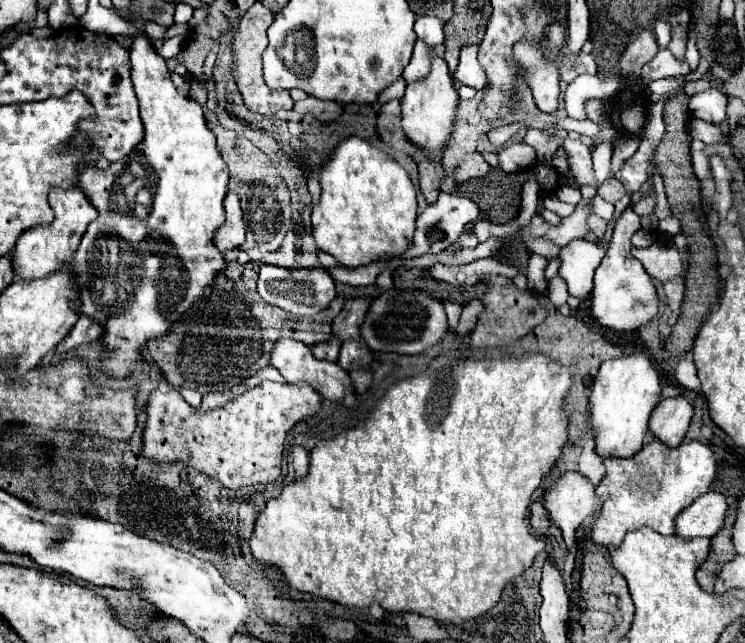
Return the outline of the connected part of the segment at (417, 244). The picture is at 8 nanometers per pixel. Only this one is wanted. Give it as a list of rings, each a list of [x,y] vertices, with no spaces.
[[[440,193],[438,203],[432,207],[426,207],[418,219],[416,219],[416,233],[414,233],[414,245],[402,255],[404,259],[412,259],[418,255],[426,255],[426,253],[440,253],[446,247],[450,247],[458,235],[468,227],[468,223],[478,221],[480,209],[474,201],[470,201],[468,197],[458,197],[458,195],[448,195],[448,193]]]

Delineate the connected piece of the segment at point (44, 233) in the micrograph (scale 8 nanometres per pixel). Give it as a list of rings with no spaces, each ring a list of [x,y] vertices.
[[[72,187],[68,191],[54,189],[50,193],[50,207],[56,213],[54,223],[24,231],[16,243],[12,251],[12,269],[16,275],[14,279],[42,279],[44,275],[48,275],[48,271],[56,271],[56,267],[60,267],[64,259],[70,261],[80,245],[80,239],[88,223],[98,217],[96,209],[92,207],[92,203],[86,199],[86,195],[78,187]]]

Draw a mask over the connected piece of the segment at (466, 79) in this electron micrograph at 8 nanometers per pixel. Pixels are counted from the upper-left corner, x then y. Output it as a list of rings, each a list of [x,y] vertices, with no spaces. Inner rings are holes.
[[[478,45],[462,47],[460,63],[458,63],[458,69],[454,71],[452,77],[462,85],[468,85],[468,87],[474,87],[476,91],[480,91],[486,87],[486,75],[484,75],[482,65],[478,63],[476,53],[478,53]]]

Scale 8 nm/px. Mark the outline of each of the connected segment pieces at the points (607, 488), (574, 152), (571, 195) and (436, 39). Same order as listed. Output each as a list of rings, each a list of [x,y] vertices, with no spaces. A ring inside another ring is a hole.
[[[654,439],[634,457],[608,457],[604,465],[606,477],[596,487],[602,509],[592,525],[592,539],[606,549],[618,547],[628,531],[640,527],[650,527],[660,535],[672,535],[676,515],[706,493],[716,475],[714,453],[700,441],[684,441],[676,449],[670,449]]]
[[[564,139],[562,145],[564,153],[568,155],[568,165],[570,165],[570,173],[574,177],[574,181],[578,183],[578,187],[584,185],[594,185],[598,187],[596,179],[594,179],[594,169],[592,169],[592,157],[590,157],[590,147],[586,147],[582,141],[572,141],[572,139]]]
[[[564,185],[556,191],[556,197],[564,203],[570,203],[570,205],[578,205],[580,203],[580,189],[578,187],[570,187],[570,185]]]
[[[424,15],[424,17],[416,19],[414,31],[416,31],[418,39],[422,39],[426,45],[434,47],[434,45],[442,45],[444,43],[444,31],[442,31],[442,27],[444,27],[444,23],[440,19]]]

